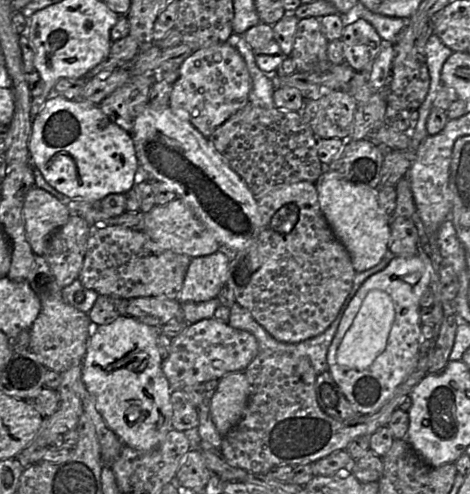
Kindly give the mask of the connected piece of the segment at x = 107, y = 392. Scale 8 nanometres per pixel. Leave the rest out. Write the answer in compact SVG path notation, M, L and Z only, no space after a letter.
M120 316L100 326L94 326L82 362L82 378L87 391L107 426L124 445L140 451L158 447L172 430L172 389L162 370L162 358L157 344L160 327L146 324L131 316Z

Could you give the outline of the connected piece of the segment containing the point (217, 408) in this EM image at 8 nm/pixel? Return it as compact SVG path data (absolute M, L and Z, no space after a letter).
M244 371L227 373L219 380L210 401L212 420L221 436L234 428L243 416L249 395Z

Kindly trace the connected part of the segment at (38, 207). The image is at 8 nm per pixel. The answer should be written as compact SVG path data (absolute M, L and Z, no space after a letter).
M34 186L23 204L26 238L36 255L44 255L47 242L54 231L69 220L66 205L49 192Z

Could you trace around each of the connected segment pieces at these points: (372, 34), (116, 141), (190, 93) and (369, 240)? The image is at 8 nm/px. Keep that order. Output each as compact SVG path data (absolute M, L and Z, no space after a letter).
M360 18L344 27L340 40L346 63L355 71L371 72L382 43L375 28Z
M55 93L47 98L32 120L28 150L31 165L41 172L50 186L71 199L88 202L101 202L114 193L125 194L134 186L134 176L139 165L132 135L111 122L99 104L69 100Z
M227 42L211 45L194 51L179 68L179 77L173 83L169 107L180 118L189 121L204 137L208 138L217 127L223 124L249 102L251 77L240 53Z
M324 170L315 183L320 209L337 239L349 252L355 271L377 265L387 254L390 240L389 217L379 206L378 191L359 186L333 171Z

